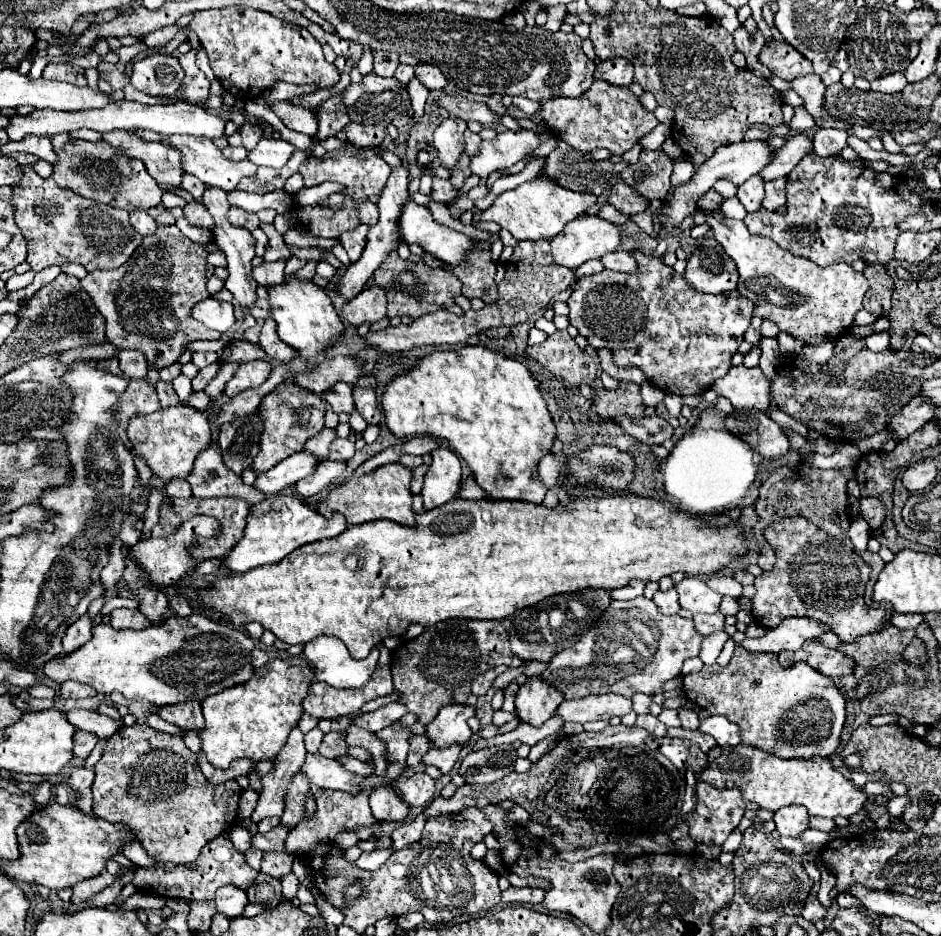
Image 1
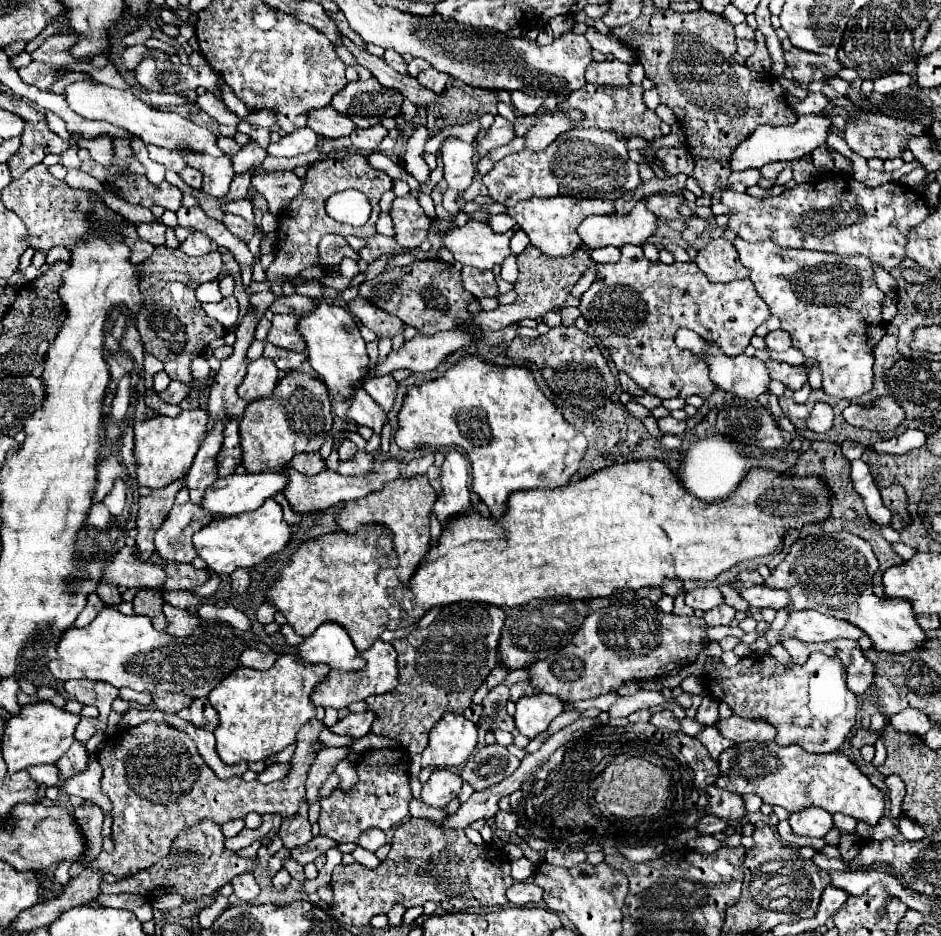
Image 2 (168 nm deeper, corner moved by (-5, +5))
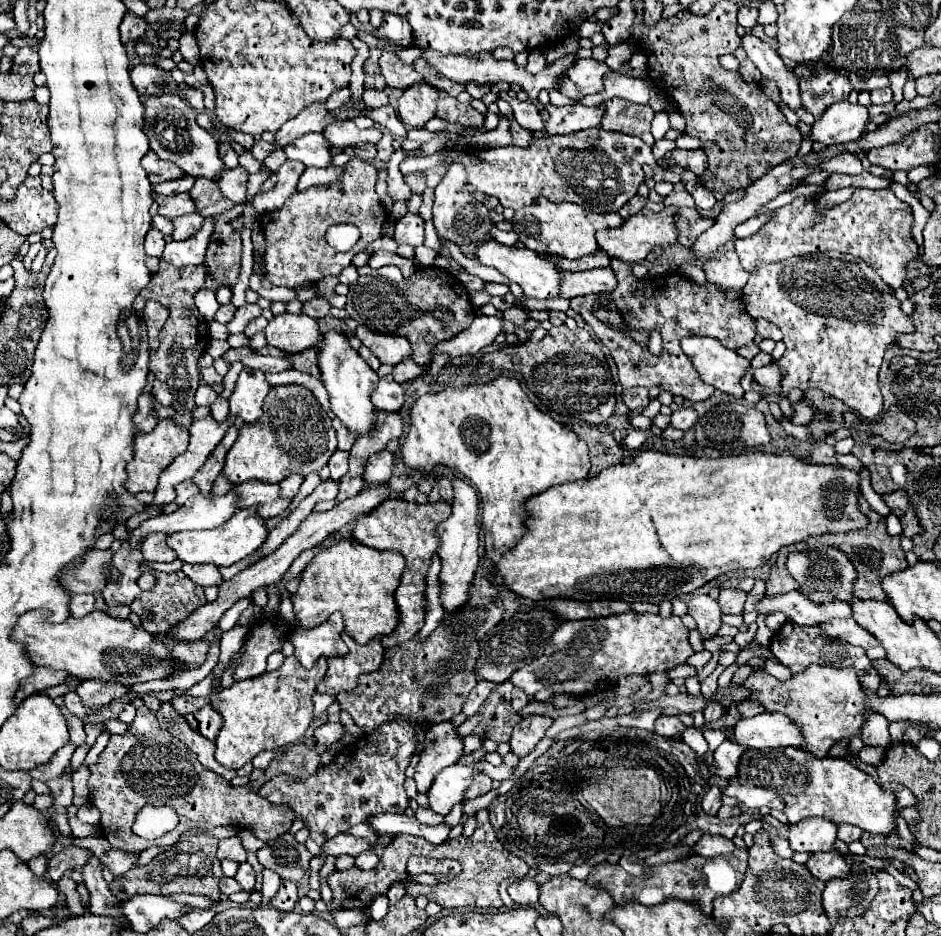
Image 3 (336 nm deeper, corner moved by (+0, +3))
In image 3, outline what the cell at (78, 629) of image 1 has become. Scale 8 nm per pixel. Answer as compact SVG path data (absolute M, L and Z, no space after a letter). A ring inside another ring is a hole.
M71 595L69 611L73 617L85 617L95 609L95 597L93 595Z

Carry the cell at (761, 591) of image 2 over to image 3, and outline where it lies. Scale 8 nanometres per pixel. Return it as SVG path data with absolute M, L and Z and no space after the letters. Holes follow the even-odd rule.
M791 591L777 597L765 597L757 603L759 613L785 613L791 621L797 625L819 625L833 617L851 617L851 605L843 603L839 599L833 599L829 603L815 603L809 601L799 591Z

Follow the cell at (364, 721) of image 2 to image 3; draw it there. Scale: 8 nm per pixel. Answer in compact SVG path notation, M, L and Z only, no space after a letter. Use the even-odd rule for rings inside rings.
M325 723L315 729L315 739L319 745L333 745L343 737L343 725L341 723Z

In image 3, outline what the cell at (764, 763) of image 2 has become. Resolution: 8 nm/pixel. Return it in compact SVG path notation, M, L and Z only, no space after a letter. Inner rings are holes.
M795 747L779 751L745 751L737 779L731 779L723 793L735 797L745 807L779 809L787 815L789 825L805 817L823 817L835 825L847 823L861 827L867 833L893 835L897 831L897 799L891 789L881 789L867 773L845 759L817 759L809 751Z

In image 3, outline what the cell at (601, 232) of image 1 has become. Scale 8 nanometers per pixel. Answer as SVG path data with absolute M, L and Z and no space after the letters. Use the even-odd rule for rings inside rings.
M667 207L659 213L653 213L651 209L641 209L637 215L631 215L621 227L617 229L607 229L607 231L599 231L599 235L595 235L599 239L599 247L603 251L609 253L609 257L619 257L623 261L629 263L637 263L633 266L633 273L638 279L646 279L648 270L641 261L647 257L647 253L653 247L665 247L665 245L677 245L677 229L675 229L675 215L677 215L677 207Z

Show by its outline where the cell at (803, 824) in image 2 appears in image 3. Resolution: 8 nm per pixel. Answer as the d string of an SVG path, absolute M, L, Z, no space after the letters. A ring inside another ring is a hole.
M803 819L795 827L789 827L789 845L793 851L821 853L833 851L837 841L837 827L825 819Z

